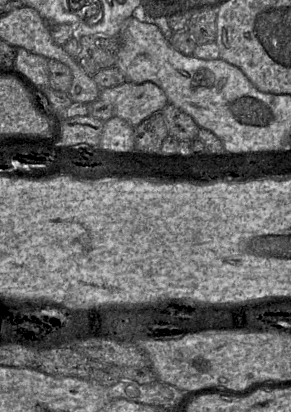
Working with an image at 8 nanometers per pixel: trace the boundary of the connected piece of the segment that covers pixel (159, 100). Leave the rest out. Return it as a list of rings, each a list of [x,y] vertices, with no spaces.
[[[124,81],[115,87],[102,88],[99,99],[111,105],[114,115],[125,120],[132,127],[137,127],[153,114],[160,112],[169,103],[165,92],[152,82],[136,84]]]

